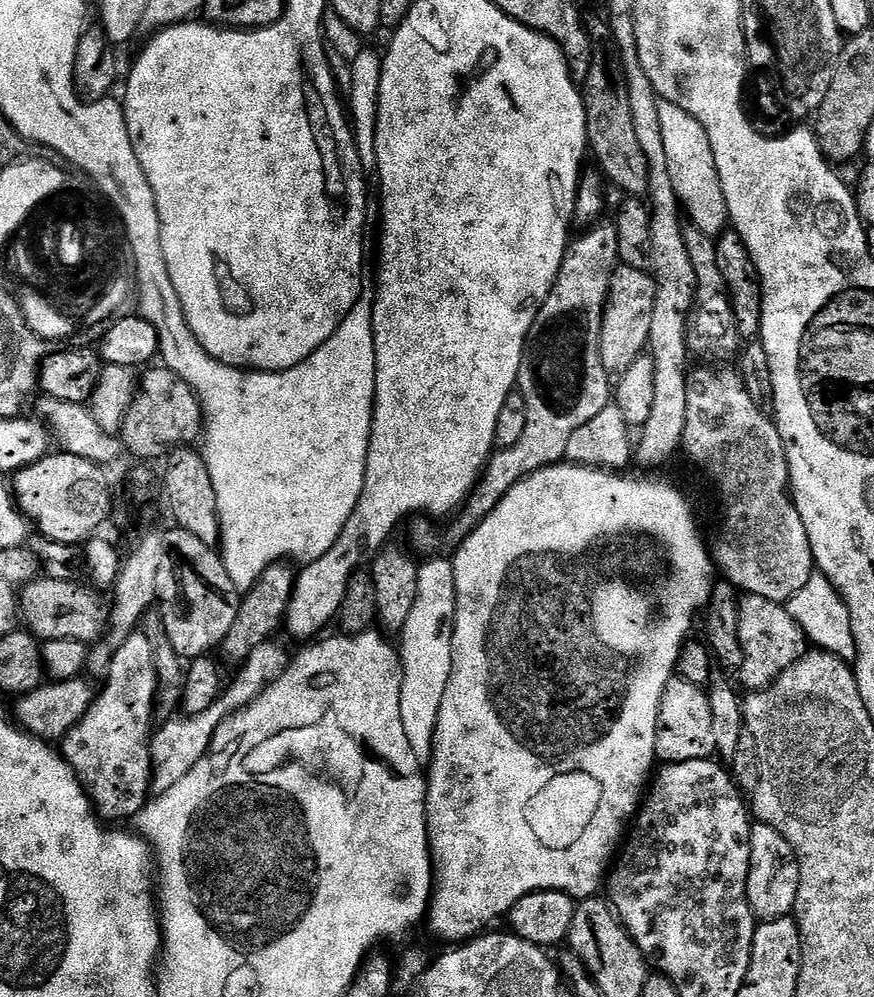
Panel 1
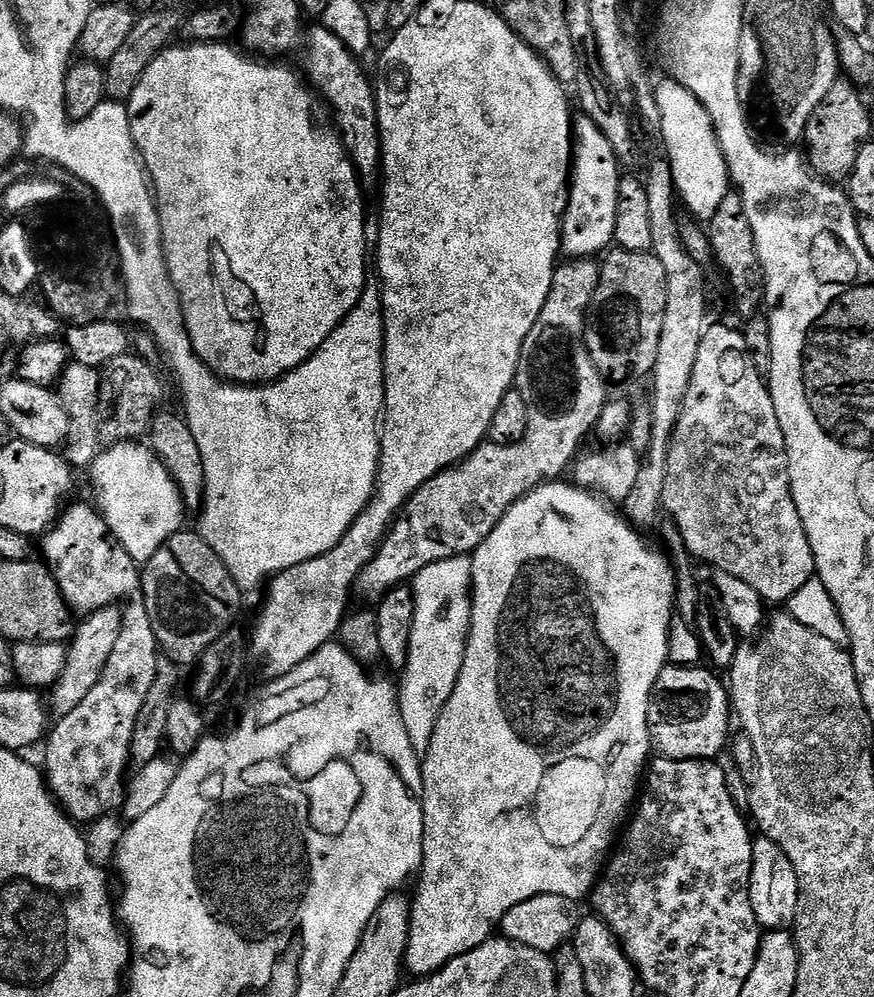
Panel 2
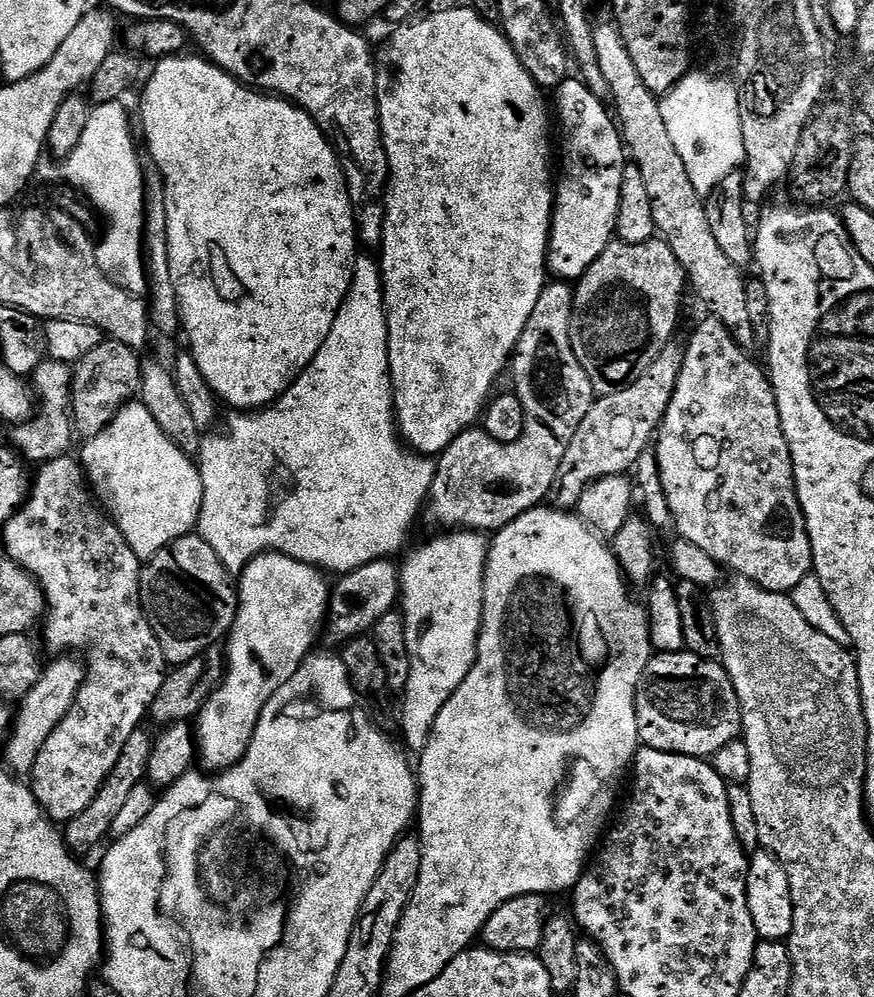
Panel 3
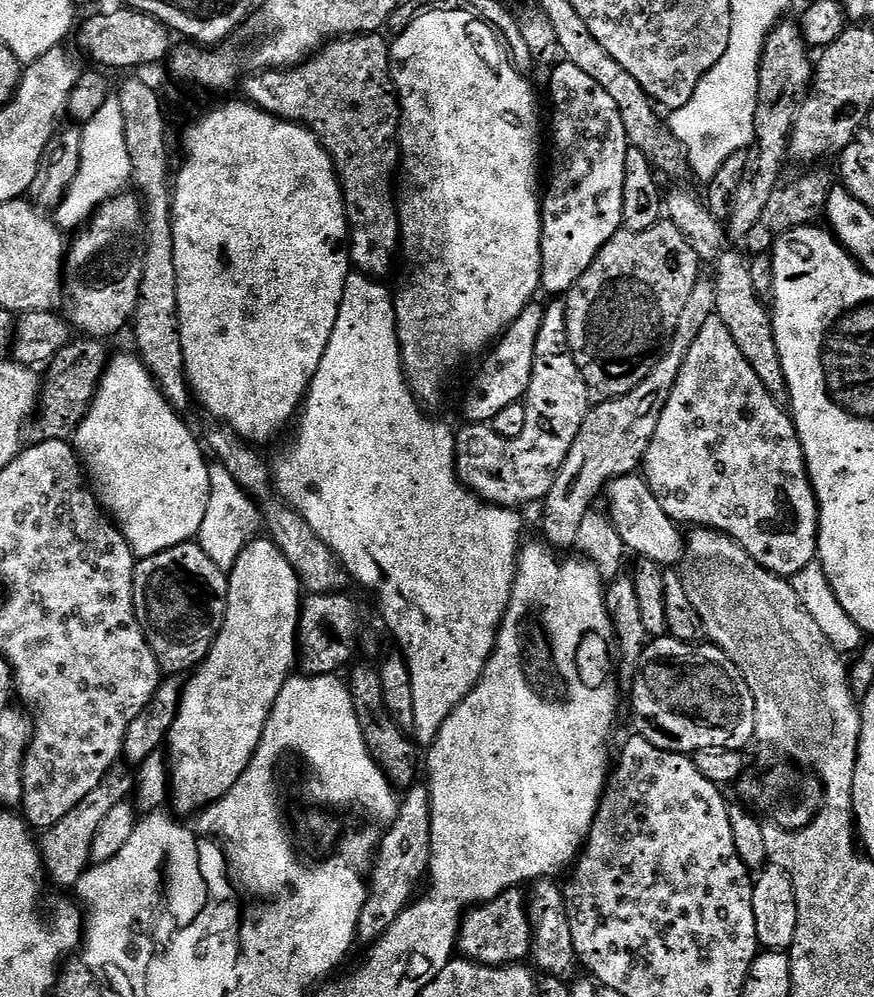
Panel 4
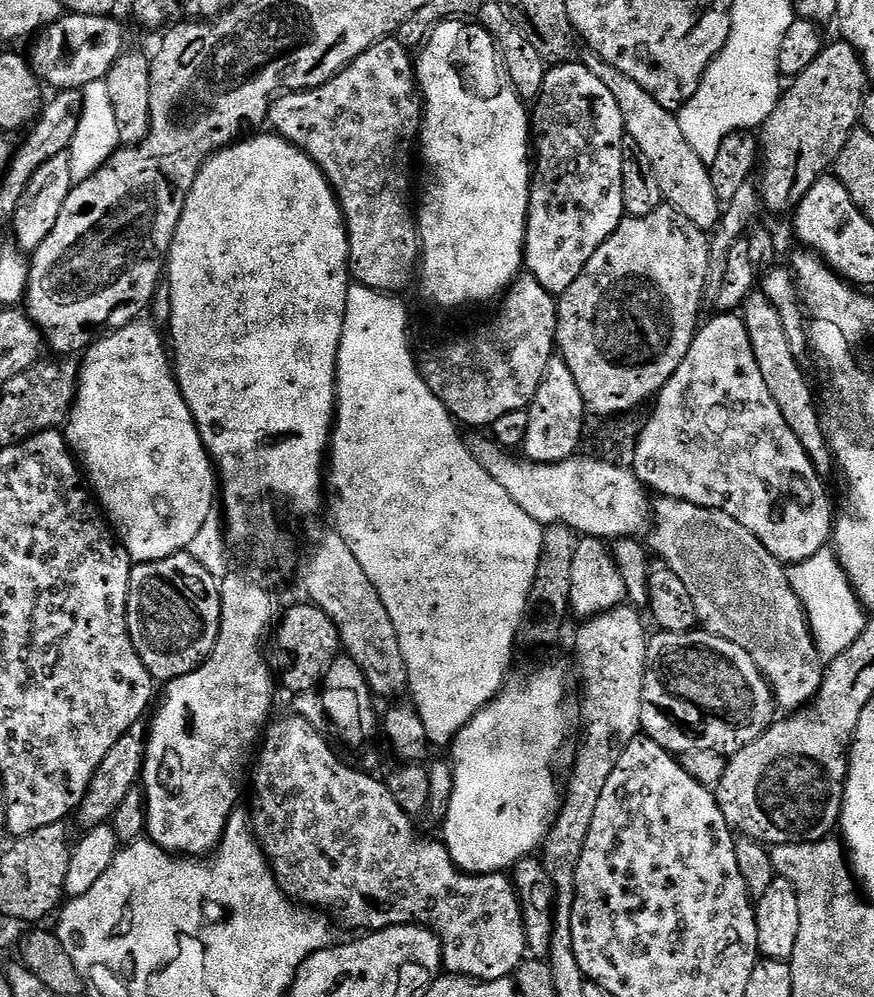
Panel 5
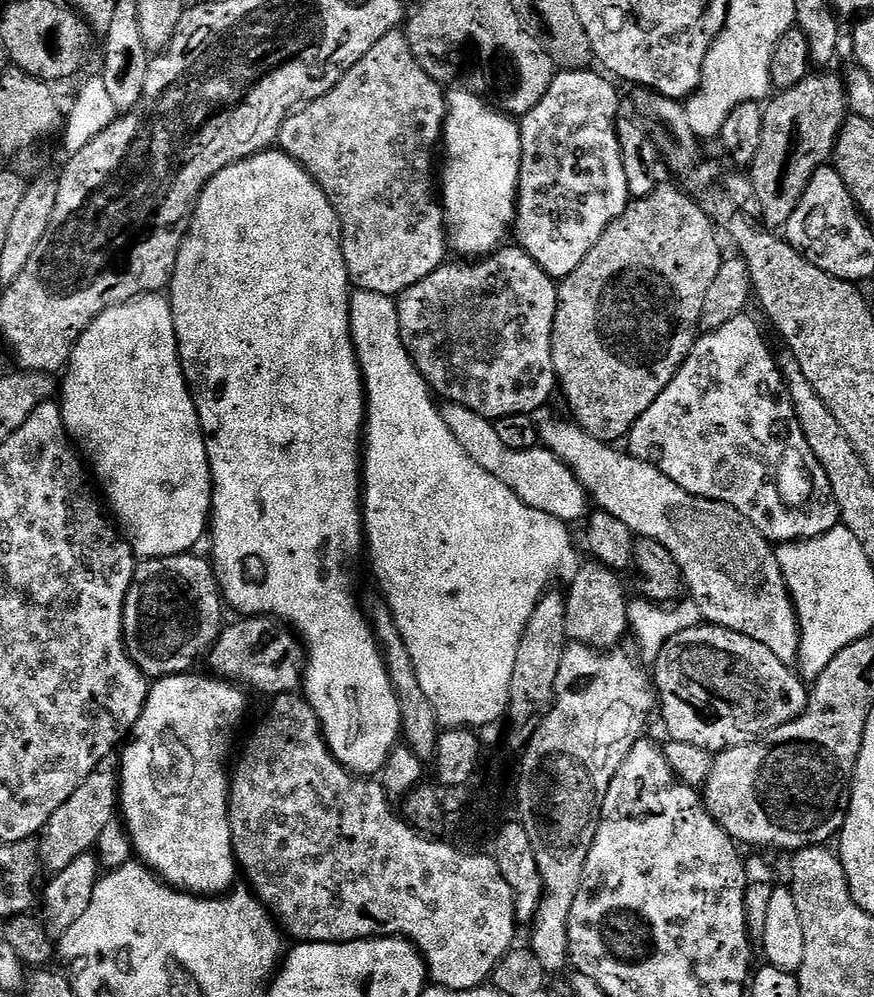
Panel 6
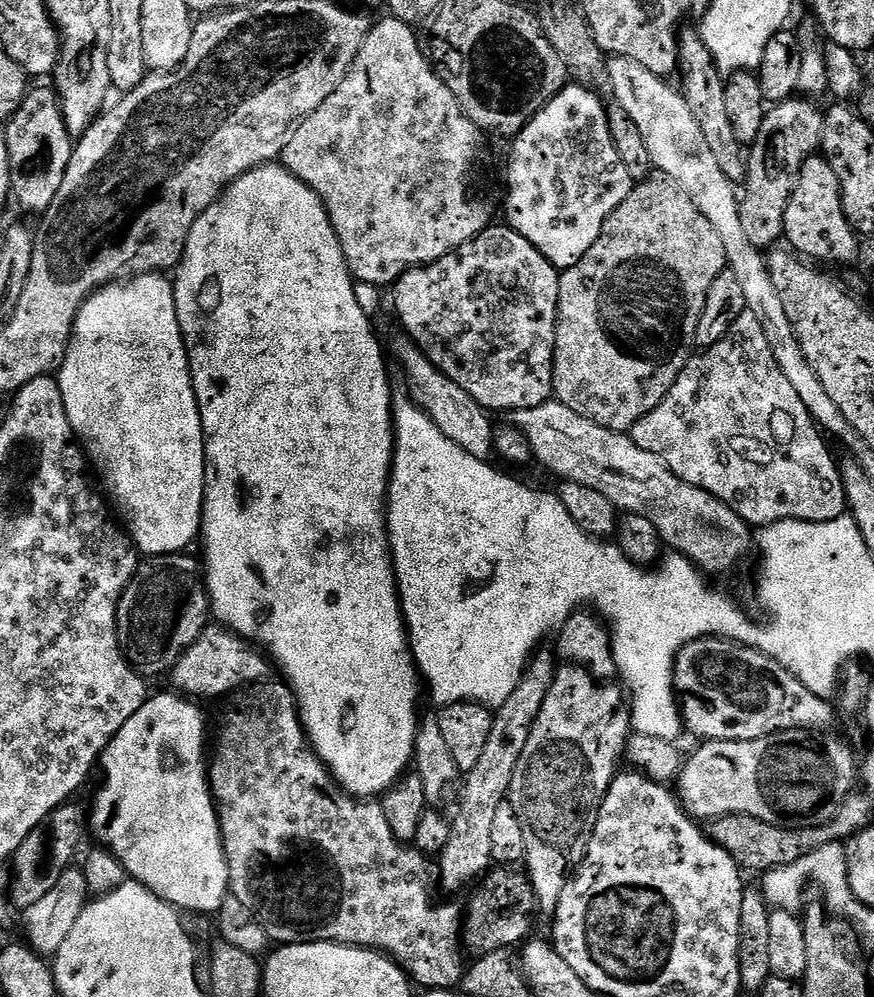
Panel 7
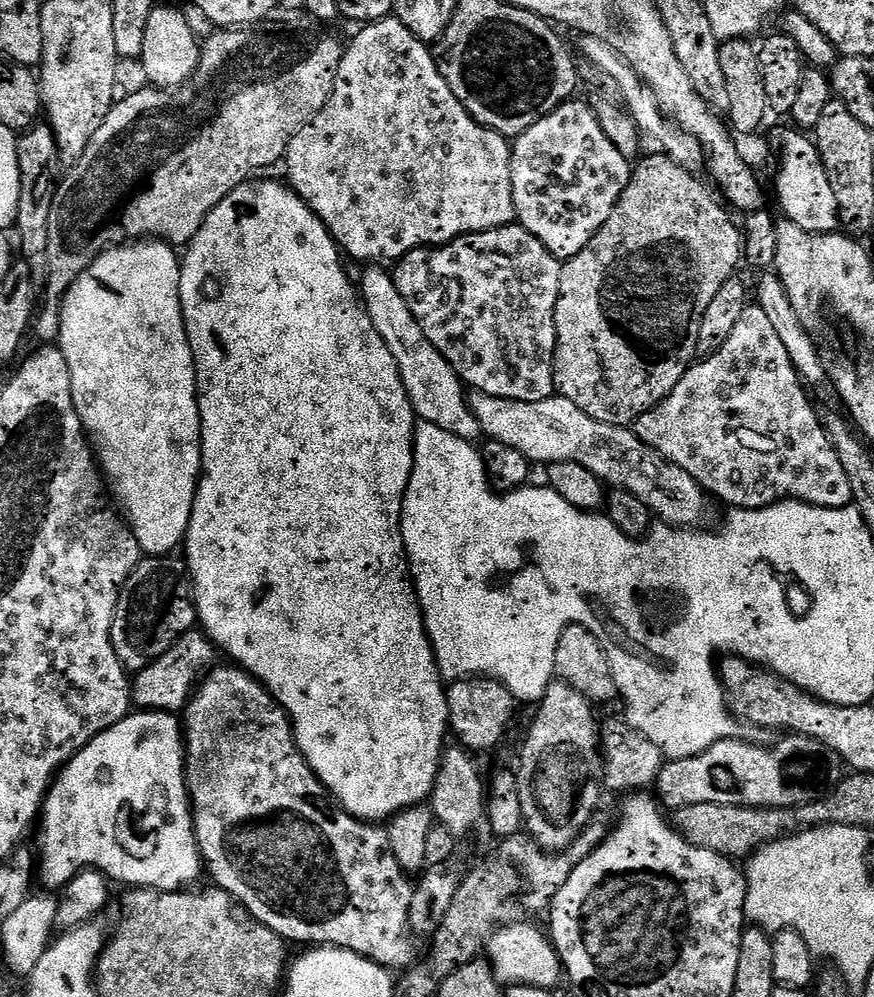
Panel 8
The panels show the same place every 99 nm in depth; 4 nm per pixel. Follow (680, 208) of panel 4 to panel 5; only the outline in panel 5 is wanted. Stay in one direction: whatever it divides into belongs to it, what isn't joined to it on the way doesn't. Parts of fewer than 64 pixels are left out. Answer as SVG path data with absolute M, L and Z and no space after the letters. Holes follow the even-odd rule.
M756 290L744 301L742 319L750 336L750 346L754 359L758 362L758 370L762 370L762 378L774 402L778 402L778 410L782 410L782 418L786 418L786 426L794 430L794 438L802 442L802 450L808 452L812 465L821 478L828 478L834 472L832 446L828 443L825 421L820 420L820 412L816 409L816 398L812 388L800 369L801 361L790 346L790 338L786 338L786 330L782 326L782 318L778 318L778 310L769 302L763 291Z

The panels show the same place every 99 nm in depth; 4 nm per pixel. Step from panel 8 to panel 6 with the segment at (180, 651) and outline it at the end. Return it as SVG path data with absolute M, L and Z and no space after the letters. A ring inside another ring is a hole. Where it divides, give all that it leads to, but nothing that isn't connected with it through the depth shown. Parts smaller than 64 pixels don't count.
M249 616L247 618L236 618L236 621L225 623L220 629L220 637L206 653L207 671L213 677L235 682L237 685L249 684L257 688L267 698L275 698L282 694L291 692L299 693L304 683L304 665L306 653L299 636L288 627L287 624L271 616Z

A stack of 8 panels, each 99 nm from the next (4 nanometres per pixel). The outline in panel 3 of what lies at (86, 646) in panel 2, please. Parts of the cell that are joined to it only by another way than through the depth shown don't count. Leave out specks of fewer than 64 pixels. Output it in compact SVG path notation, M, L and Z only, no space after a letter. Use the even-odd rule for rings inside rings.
M62 654L53 660L56 661L53 664L51 661L45 667L38 686L34 686L34 690L30 690L30 694L26 694L26 698L19 701L14 712L12 731L8 733L7 741L3 745L3 763L20 778L27 777L27 772L29 775L35 769L38 754L42 754L42 746L46 746L50 734L54 734L62 718L66 718L66 714L74 706L78 690L84 685L86 664L83 659L72 654Z

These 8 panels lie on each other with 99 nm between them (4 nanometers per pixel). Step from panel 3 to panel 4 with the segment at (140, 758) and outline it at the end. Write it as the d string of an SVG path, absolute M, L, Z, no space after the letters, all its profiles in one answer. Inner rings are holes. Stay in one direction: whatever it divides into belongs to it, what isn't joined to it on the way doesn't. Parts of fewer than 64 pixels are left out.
M123 767L113 768L98 787L82 798L82 801L78 802L78 806L74 810L70 810L70 814L62 818L62 822L43 831L41 835L43 838L40 838L41 856L44 859L45 871L55 887L60 886L62 888L59 889L62 890L75 889L81 874L86 872L90 866L94 835L102 826L106 815L110 814L116 805L125 803L133 795L135 777L127 767L124 767L125 769Z

